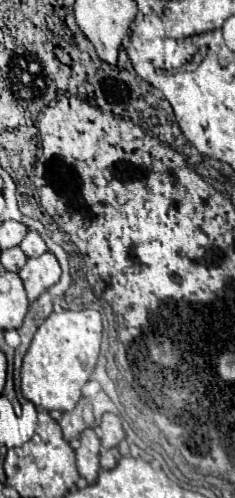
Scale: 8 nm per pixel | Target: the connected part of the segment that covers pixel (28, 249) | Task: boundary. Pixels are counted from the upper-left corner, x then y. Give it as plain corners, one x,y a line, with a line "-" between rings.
28,230
26,238
20,242
20,248
24,250
24,254
28,258
30,256
40,256
40,254
44,254
48,250
46,244
44,244
44,240
42,240
42,236
36,230

